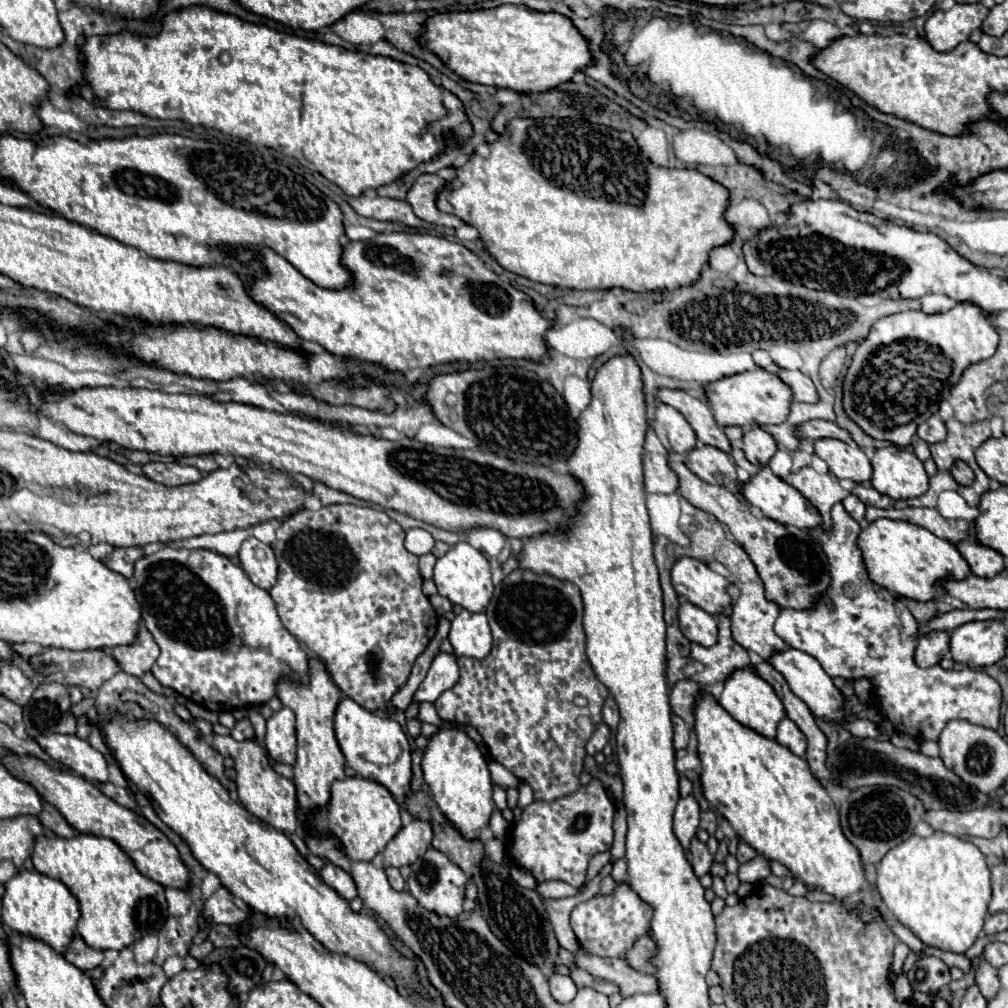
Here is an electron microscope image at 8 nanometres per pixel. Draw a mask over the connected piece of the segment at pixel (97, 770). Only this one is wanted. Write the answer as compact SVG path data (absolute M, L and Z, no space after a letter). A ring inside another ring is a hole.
M64 734L38 736L36 740L52 760L74 770L78 776L90 782L108 782L106 760L88 744L88 740Z

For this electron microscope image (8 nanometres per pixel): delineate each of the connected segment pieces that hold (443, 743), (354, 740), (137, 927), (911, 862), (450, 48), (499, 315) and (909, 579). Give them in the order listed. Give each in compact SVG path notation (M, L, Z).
M440 730L428 740L422 770L432 798L442 814L466 840L478 840L482 830L488 828L490 816L494 812L492 780L478 746L462 730Z
M344 694L340 696L340 704L336 708L334 730L340 750L346 758L346 764L354 768L358 776L382 784L384 788L390 790L394 798L404 798L410 792L410 778L412 778L410 744L406 740L404 730L394 718L370 712Z
M78 834L74 838L36 838L34 868L68 886L80 906L78 934L94 950L122 950L156 932L166 922L164 886L142 876L124 850L102 836Z
M934 832L928 838L910 836L898 848L892 848L878 864L876 888L888 906L888 910L898 918L900 924L910 928L926 946L964 954L978 938L990 904L990 868L984 854L972 844L958 836Z
M498 6L472 14L468 12L468 16L436 14L428 18L422 42L426 50L438 52L444 64L464 80L522 94L554 90L572 80L576 72L594 64L588 40L568 16L558 12L536 12L526 6Z
M392 232L378 234L368 242L346 242L342 262L352 272L354 286L344 290L316 286L270 248L260 250L260 254L264 274L254 280L252 298L290 324L302 340L316 342L330 354L364 364L378 364L392 372L430 368L444 362L474 364L504 358L542 362L548 354L544 336L554 326L554 320L544 316L528 294L516 290L510 282L500 280L474 252L446 238L418 232Z
M882 518L870 522L868 528L858 534L858 548L862 550L862 562L866 564L870 580L902 598L928 602L936 594L946 594L942 586L944 580L962 580L970 574L970 566L954 544L934 536L922 526L902 520Z

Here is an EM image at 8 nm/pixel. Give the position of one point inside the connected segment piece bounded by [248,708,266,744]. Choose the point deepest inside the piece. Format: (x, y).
(258, 722)

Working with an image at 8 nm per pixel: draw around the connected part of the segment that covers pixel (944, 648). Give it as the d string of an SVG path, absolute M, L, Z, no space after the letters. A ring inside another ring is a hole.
M930 632L918 638L914 650L914 662L920 668L928 668L938 664L950 650L950 636L946 632Z

